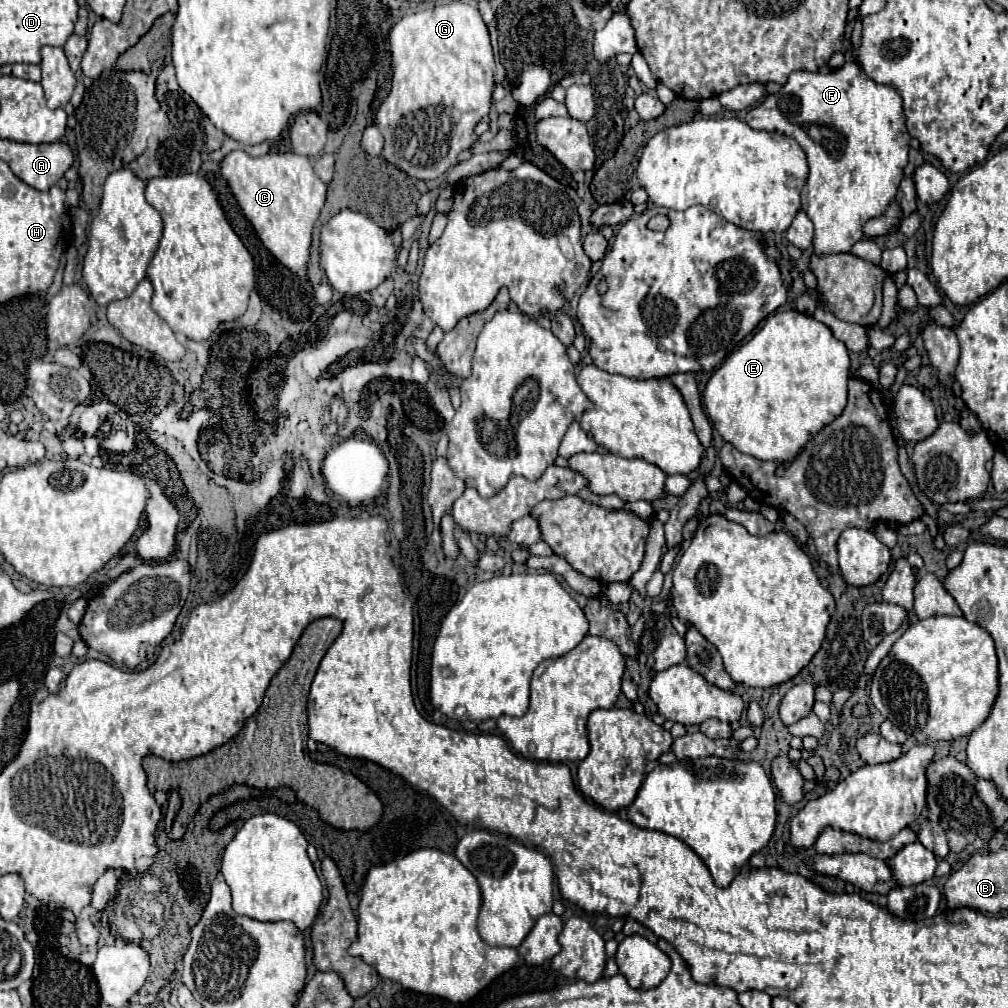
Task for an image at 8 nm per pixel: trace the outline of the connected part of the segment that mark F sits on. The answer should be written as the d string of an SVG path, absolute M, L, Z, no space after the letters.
M845 63L841 69L835 69L835 71L829 71L827 75L825 73L791 73L787 85L781 87L779 93L775 95L767 95L765 101L757 107L753 107L751 111L747 111L745 119L743 119L751 129L763 129L763 131L779 131L783 135L789 135L793 137L801 149L805 151L807 155L807 163L809 163L809 175L807 175L807 181L801 189L801 209L811 217L813 225L815 225L815 237L813 237L813 247L815 247L815 253L819 255L831 255L831 253L847 253L857 241L861 241L863 237L863 223L867 223L869 219L873 217L879 217L887 205L895 199L895 193L899 189L899 183L903 179L903 167L907 165L907 151L909 151L909 133L905 131L905 117L903 117L903 103L901 103L901 97L899 93L895 93L895 89L891 89L889 85L875 85L865 73L863 69L857 65L857 63Z

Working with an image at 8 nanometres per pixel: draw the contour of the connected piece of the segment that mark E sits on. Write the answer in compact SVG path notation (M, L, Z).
M793 309L791 311L777 311L777 313L769 315L765 319L765 325L711 375L711 379L707 381L705 391L703 391L703 401L705 401L707 417L711 419L713 427L737 451L753 455L753 457L763 459L763 461L787 461L787 459L793 459L797 455L797 451L809 439L813 439L827 423L831 423L831 421L835 421L839 417L839 413L843 411L843 407L847 403L847 379L849 379L849 355L847 355L847 347L833 337L833 333L829 331L829 327L825 327L823 323L819 323L817 319L813 319L811 315L803 315L803 313L793 311Z

